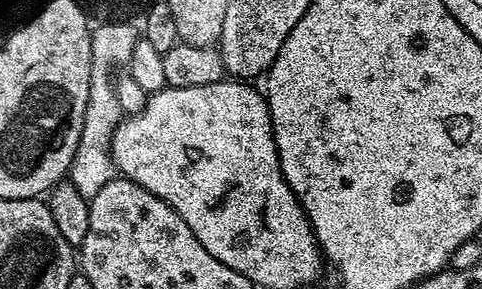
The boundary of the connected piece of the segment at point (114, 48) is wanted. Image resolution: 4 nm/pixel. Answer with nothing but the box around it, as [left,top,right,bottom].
[68,27,136,201]

